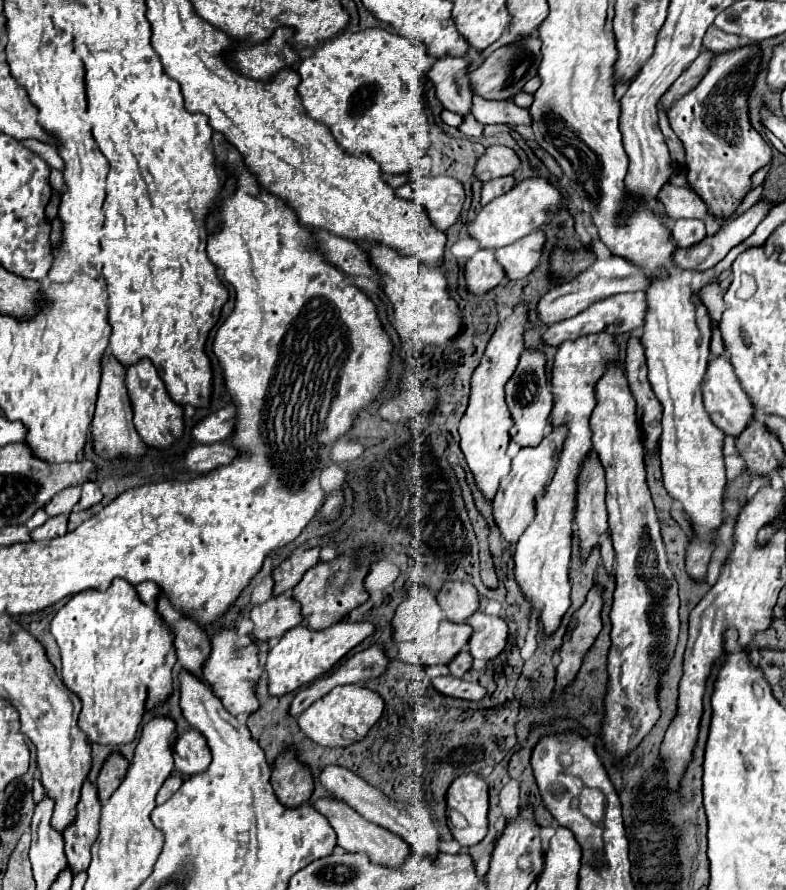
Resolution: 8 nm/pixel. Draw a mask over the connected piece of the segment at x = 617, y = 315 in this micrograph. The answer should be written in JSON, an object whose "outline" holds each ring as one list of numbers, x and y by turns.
{"outline":[[635,291,635,293,623,293,623,295,615,295,615,297,607,297,595,305,591,305,589,309,585,309,583,313,567,319,567,321,559,321,555,325,551,325,545,333,543,339,549,345,561,345,567,339,577,339,583,335,591,335,593,333,629,333,633,329,643,327,643,317,647,313,647,295,645,291]]}

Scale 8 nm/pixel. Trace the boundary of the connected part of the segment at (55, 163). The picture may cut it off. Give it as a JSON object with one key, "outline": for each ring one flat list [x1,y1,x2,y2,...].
{"outline":[[35,139,23,140,21,143,24,147,39,155,50,167,61,172,63,171,64,162,61,157,59,157,56,147,54,149,54,146,42,143]]}

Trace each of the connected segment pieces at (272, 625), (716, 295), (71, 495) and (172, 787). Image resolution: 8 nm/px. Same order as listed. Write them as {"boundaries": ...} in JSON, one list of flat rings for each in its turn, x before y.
{"boundaries":[[[291,595,271,597,267,603,251,609,251,621,255,623,253,637,263,643,271,639,279,639,285,631,297,627,301,619,301,611,297,601]],[[715,279,709,287,705,287,705,289,701,291,701,301,703,301,705,307,707,307,711,321,717,321,717,323,719,323,721,313,725,311,725,303,723,303,723,293,721,293,721,289,719,289,717,279]],[[69,487,69,489,63,489,59,491,43,509,49,517,55,517,55,515,69,515,73,511,73,505,79,501,79,495,81,495,81,487]],[[169,777,169,779,163,783,163,787,159,789,159,793,157,793,157,805,165,803,181,785,183,785,183,779,181,779,181,777]]]}

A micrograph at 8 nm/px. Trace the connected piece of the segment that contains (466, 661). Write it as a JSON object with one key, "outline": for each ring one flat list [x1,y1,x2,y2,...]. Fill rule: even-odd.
{"outline":[[465,647,451,663,449,663,449,669,451,669,451,675,455,677,463,677,469,669,471,669,471,663,473,663,473,657,469,653,469,649]]}

